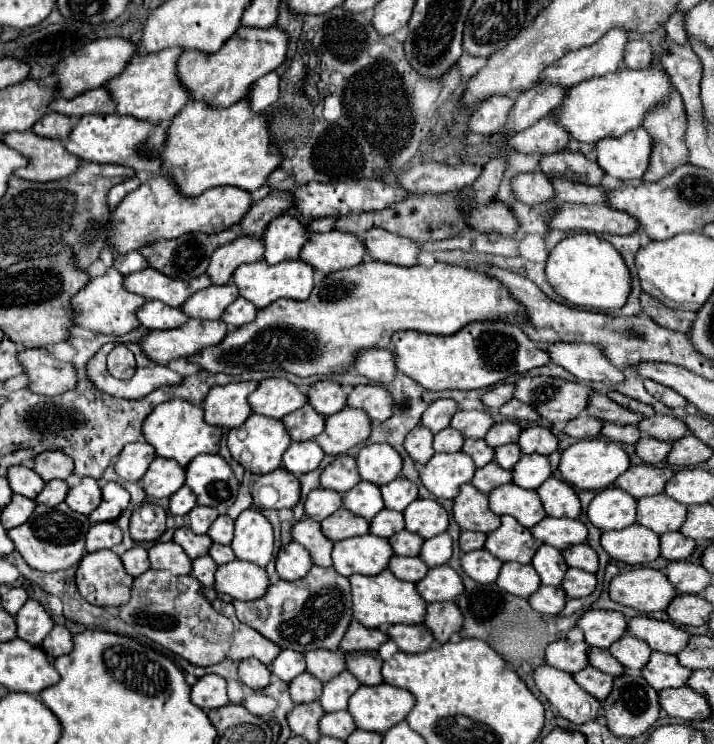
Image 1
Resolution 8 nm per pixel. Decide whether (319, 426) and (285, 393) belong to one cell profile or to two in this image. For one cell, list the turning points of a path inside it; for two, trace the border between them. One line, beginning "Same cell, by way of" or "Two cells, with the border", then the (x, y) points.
Two cells, with the border (282, 419), (286, 415), (290, 415), (291, 412), (299, 411), (299, 408), (306, 406), (308, 403)

